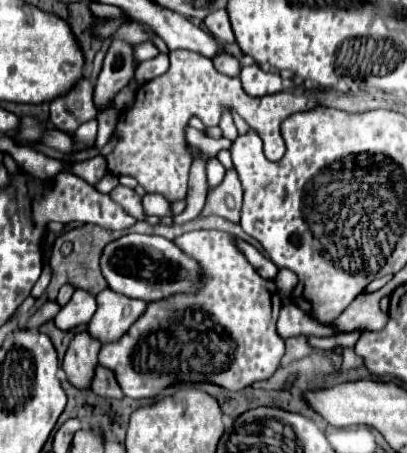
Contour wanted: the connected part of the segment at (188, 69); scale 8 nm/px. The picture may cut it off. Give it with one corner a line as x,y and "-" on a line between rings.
169,51
171,65
167,73
155,77
153,81
137,89
137,99
131,109
121,113
115,127
119,141
111,155
107,155
107,169
111,175
131,175
147,193
159,193
167,201
181,201
187,193
192,164
191,151
185,143
185,125
191,115
197,115
207,127
217,125
221,109
235,109
253,131
259,133
263,140
263,151
267,159
273,162
281,160
286,147
279,131
283,119
293,111
307,111
317,105
317,101
305,95
293,93
275,93
265,97
251,97
243,91
237,77
227,77
213,67
209,57
191,51

